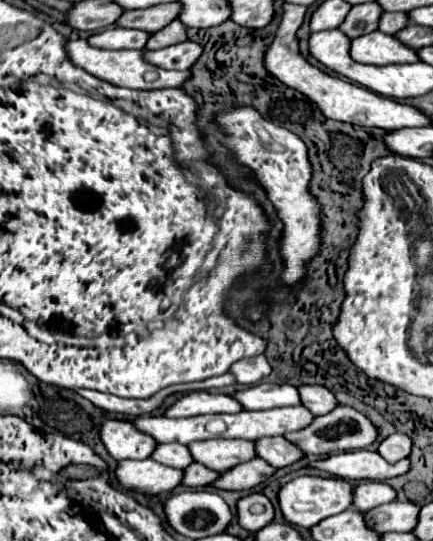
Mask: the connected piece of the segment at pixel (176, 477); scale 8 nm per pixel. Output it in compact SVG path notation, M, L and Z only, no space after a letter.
M152 458L120 460L116 468L116 478L124 490L154 496L162 492L172 492L182 480L182 470L158 464Z

